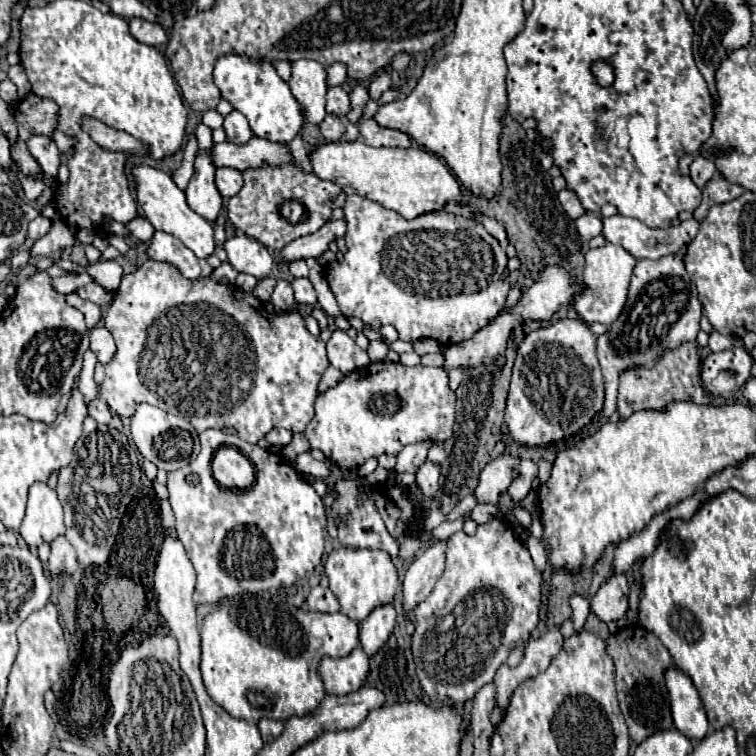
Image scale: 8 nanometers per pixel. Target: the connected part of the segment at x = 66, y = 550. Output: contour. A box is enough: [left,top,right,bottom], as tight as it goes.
[47,536,77,578]

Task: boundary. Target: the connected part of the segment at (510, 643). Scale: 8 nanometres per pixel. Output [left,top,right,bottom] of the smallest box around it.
[413,518,543,706]

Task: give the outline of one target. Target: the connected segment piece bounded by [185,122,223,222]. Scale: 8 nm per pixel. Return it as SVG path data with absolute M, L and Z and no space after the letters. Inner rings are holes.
M203 122L195 130L199 150L195 156L195 174L185 190L185 196L187 196L187 204L197 214L201 214L209 222L215 222L223 200L221 200L221 194L217 192L217 186L215 186L215 170L217 168L215 168L213 158L211 158L211 150L215 144L211 132L213 130L209 126L205 126Z

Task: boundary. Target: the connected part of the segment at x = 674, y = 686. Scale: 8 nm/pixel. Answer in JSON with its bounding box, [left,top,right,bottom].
[665,668,709,742]

